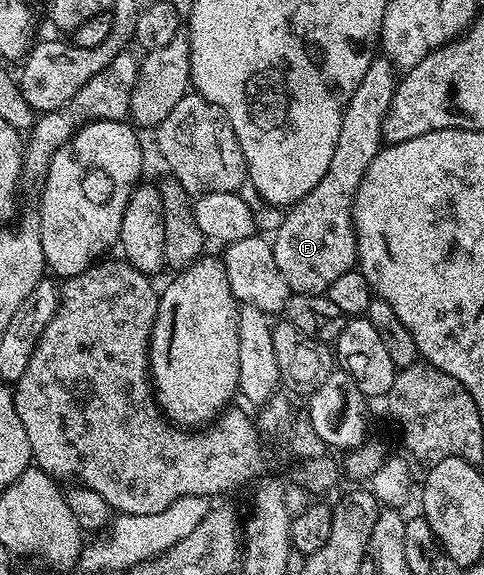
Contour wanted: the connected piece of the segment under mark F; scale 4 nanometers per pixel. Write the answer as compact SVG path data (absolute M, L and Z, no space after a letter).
M380 55L366 67L366 75L362 75L362 83L358 83L358 91L348 100L342 115L342 127L338 131L338 143L334 147L334 155L330 158L330 167L326 167L326 175L318 179L318 187L297 201L287 210L284 222L276 229L276 237L271 238L274 251L274 263L278 263L278 271L282 271L282 279L286 279L292 293L327 294L330 283L338 279L338 275L346 275L356 264L356 231L352 228L352 204L356 198L358 187L366 175L366 167L380 154L382 148L382 123L386 111L392 102L392 90L398 81L394 76L394 66L387 57Z

